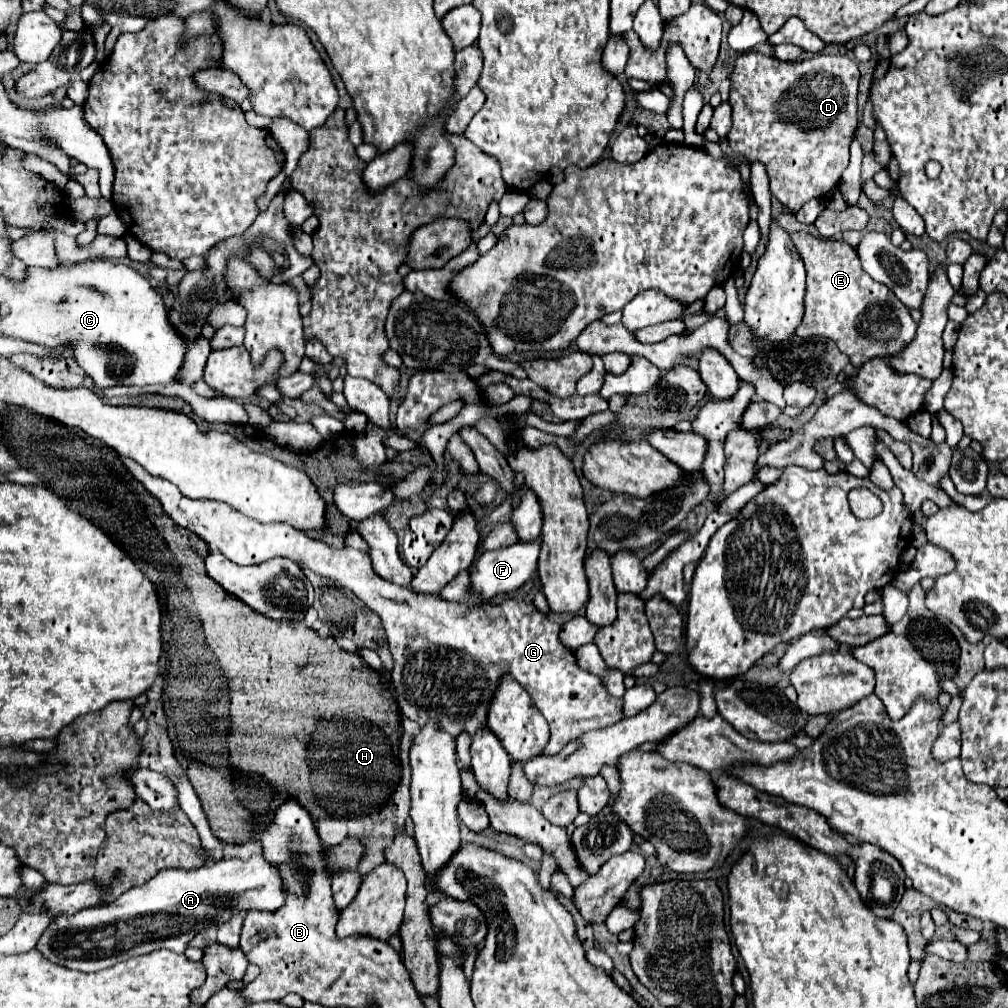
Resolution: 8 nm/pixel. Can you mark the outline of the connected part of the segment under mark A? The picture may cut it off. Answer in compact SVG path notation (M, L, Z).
M251 854L247 860L231 858L219 862L207 862L197 870L183 868L167 868L157 872L143 886L129 888L115 902L107 906L91 906L79 910L73 916L59 916L51 922L51 926L43 932L37 950L51 962L67 966L79 972L99 972L103 968L111 968L117 962L129 960L133 956L149 954L157 948L167 948L177 954L183 954L187 944L205 928L219 926L231 920L231 914L245 914L247 910L279 910L285 900L283 878L279 874L279 866L263 858L263 854Z

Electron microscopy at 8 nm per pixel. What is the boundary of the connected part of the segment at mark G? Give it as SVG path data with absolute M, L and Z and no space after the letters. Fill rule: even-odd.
M117 458L123 462L127 472L161 502L163 510L175 524L201 536L231 562L239 566L261 564L277 556L303 562L313 572L349 588L367 604L367 608L379 614L395 660L391 682L397 704L401 714L417 722L419 728L433 718L439 722L439 728L447 730L453 738L461 732L467 732L473 738L477 718L487 718L487 708L495 696L501 676L505 674L511 674L529 692L531 700L549 722L551 738L543 752L547 756L557 754L567 746L567 742L573 742L591 730L607 728L623 720L623 698L607 694L603 680L577 664L575 654L565 648L557 636L561 626L541 614L533 604L503 600L501 604L467 608L459 602L447 602L433 594L397 586L373 572L367 552L355 548L331 548L287 524L255 522L235 512L225 502L185 498L177 486L159 476L151 476L131 458Z

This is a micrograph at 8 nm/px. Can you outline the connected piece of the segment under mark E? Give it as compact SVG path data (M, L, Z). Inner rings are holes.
M795 232L791 236L795 250L799 252L805 270L807 270L807 292L805 292L805 316L803 322L797 328L797 336L825 336L833 340L843 354L847 354L853 368L863 366L871 358L893 358L899 354L913 338L917 324L911 320L909 310L893 296L887 286L875 282L861 266L859 254L845 242L831 242L831 240L819 240L815 236L809 236L805 232Z

